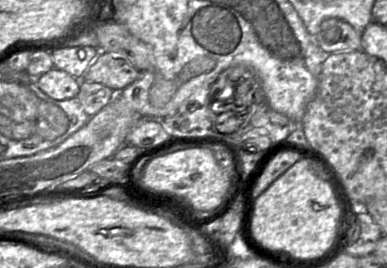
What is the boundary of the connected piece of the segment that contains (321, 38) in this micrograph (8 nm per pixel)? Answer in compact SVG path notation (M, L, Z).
M338 18L324 20L315 37L319 47L326 54L357 51L362 47L362 34L358 33L349 23Z

